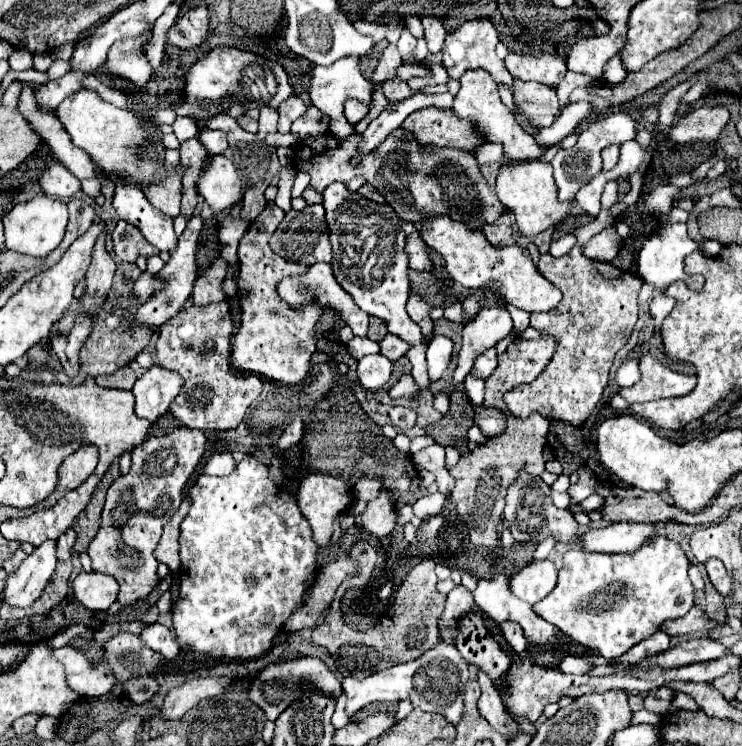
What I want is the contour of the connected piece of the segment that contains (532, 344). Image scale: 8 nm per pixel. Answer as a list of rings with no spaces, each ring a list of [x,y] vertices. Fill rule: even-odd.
[[[539,338],[539,340],[515,340],[509,344],[509,348],[499,354],[499,366],[493,372],[493,376],[485,382],[485,400],[483,406],[493,406],[493,408],[507,408],[503,394],[513,390],[519,384],[529,384],[533,382],[549,364],[551,356],[555,352],[555,340],[553,338]]]

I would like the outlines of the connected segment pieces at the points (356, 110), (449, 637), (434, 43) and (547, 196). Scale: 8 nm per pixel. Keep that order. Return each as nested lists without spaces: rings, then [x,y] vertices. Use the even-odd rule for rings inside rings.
[[[351,98],[351,100],[347,100],[347,104],[343,104],[343,116],[350,124],[354,125],[366,116],[371,105],[372,100],[369,104],[365,104]]]
[[[455,586],[447,594],[445,610],[439,616],[439,634],[443,642],[455,644],[455,634],[449,632],[449,626],[457,624],[457,616],[465,616],[467,612],[471,612],[471,608],[475,608],[475,602],[473,602],[471,592],[465,586]]]
[[[423,16],[423,18],[421,18],[421,24],[423,24],[423,30],[425,30],[423,38],[427,40],[429,52],[431,52],[431,54],[441,52],[443,40],[445,40],[445,36],[447,36],[447,32],[445,32],[445,28],[443,28],[443,22],[441,22],[439,18],[435,18],[435,16]]]
[[[529,160],[529,162],[517,162],[517,164],[507,164],[497,170],[497,180],[495,180],[495,190],[499,200],[515,214],[517,226],[523,236],[537,236],[555,222],[559,222],[569,210],[569,202],[559,202],[557,200],[557,186],[553,180],[551,164],[541,162],[541,160]]]

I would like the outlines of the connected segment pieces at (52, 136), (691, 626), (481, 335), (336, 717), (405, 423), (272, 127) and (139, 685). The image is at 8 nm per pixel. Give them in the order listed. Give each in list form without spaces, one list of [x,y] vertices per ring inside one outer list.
[[[23,86],[23,92],[19,96],[21,114],[29,120],[33,130],[43,136],[43,140],[53,150],[57,160],[81,180],[83,192],[95,200],[101,194],[101,182],[95,174],[95,164],[91,164],[91,158],[87,158],[87,154],[81,148],[75,148],[71,136],[67,136],[67,130],[57,120],[57,116],[43,112],[35,104],[35,96],[31,94],[33,90],[29,86]]]
[[[695,604],[687,616],[677,618],[677,620],[667,620],[661,626],[663,632],[669,636],[681,636],[681,634],[691,634],[691,632],[701,632],[701,630],[721,630],[721,624],[713,622],[699,604]]]
[[[485,308],[485,310],[479,312],[479,316],[471,324],[465,324],[465,328],[463,328],[463,346],[461,346],[461,352],[459,352],[459,366],[457,366],[457,370],[453,374],[453,384],[451,386],[453,388],[459,386],[465,380],[465,376],[469,374],[475,358],[483,350],[495,346],[501,338],[505,338],[511,332],[511,328],[513,328],[513,320],[511,320],[511,316],[509,316],[509,312],[505,308]]]
[[[341,694],[341,696],[337,698],[335,712],[333,712],[333,726],[335,726],[335,728],[343,728],[343,726],[347,726],[347,724],[351,722],[349,716],[345,714],[345,702],[347,702],[347,698]]]
[[[409,404],[393,406],[389,410],[389,416],[391,416],[391,422],[397,428],[397,432],[407,432],[409,428],[415,426],[415,420],[417,420],[417,412]]]
[[[263,108],[261,118],[259,118],[257,138],[265,140],[265,136],[271,134],[271,132],[277,132],[277,112],[273,108]]]
[[[139,678],[139,680],[131,680],[129,684],[125,682],[125,690],[135,704],[145,704],[155,694],[159,694],[159,684],[155,678]]]

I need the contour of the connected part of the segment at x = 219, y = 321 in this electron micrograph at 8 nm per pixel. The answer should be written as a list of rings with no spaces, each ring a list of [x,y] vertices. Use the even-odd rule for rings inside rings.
[[[223,300],[223,304],[185,308],[159,330],[155,352],[157,364],[179,372],[185,380],[181,394],[171,406],[171,414],[179,418],[183,426],[203,432],[237,428],[251,402],[261,394],[263,380],[259,376],[235,374],[229,364],[233,332],[235,324],[227,300]]]

